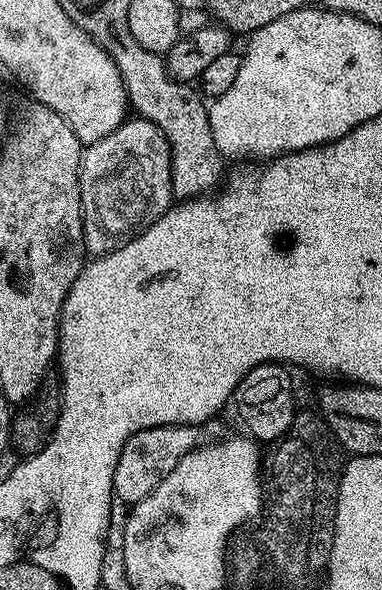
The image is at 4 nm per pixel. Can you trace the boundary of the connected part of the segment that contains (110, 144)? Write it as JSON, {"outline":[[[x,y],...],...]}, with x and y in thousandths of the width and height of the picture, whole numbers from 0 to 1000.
{"outline":[[[364,197],[338,198],[288,231],[277,231],[254,241],[233,241],[217,249],[209,263],[209,364],[220,375],[220,422],[233,432],[259,434],[285,431],[335,412],[338,403],[353,403],[369,390],[380,390],[398,376],[414,375],[429,364],[442,349],[453,347],[455,331],[450,325],[450,259],[440,249],[440,239],[424,222],[398,207]]]}

